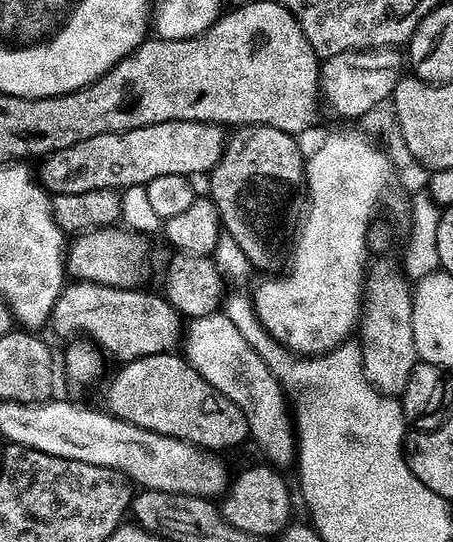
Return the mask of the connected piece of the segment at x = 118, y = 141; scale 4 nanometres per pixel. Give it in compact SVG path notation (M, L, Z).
M170 121L127 133L105 133L50 154L42 173L40 169L40 180L51 194L80 195L101 189L142 189L164 176L198 179L201 173L213 173L224 155L227 140L223 126L204 122Z

